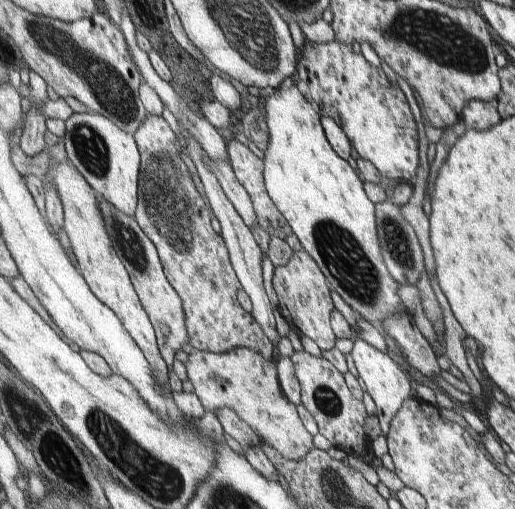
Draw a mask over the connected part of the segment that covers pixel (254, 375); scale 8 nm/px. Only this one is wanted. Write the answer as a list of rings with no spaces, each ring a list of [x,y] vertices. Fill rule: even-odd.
[[[238,347],[220,354],[189,352],[188,362],[183,364],[194,393],[206,412],[216,413],[222,407],[227,407],[251,427],[261,443],[276,449],[286,459],[304,459],[306,453],[314,449],[314,435],[306,431],[296,405],[288,401],[280,387],[277,357],[266,359],[260,351]]]

